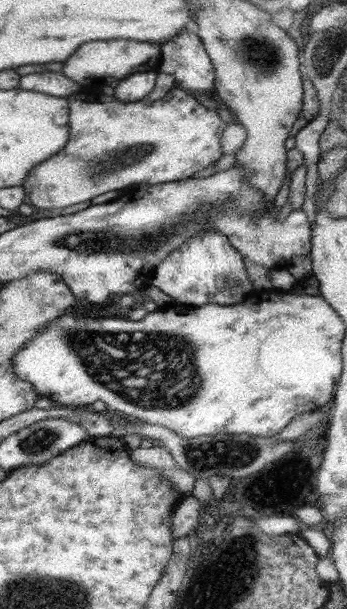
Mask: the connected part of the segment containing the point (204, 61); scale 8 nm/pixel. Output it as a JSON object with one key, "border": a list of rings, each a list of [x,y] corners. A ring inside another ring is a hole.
{"border":[[[194,28],[183,30],[183,33],[177,34],[170,42],[165,42],[161,45],[161,52],[157,71],[174,76],[179,88],[187,92],[191,90],[191,93],[206,92],[214,88],[215,68]]]}

